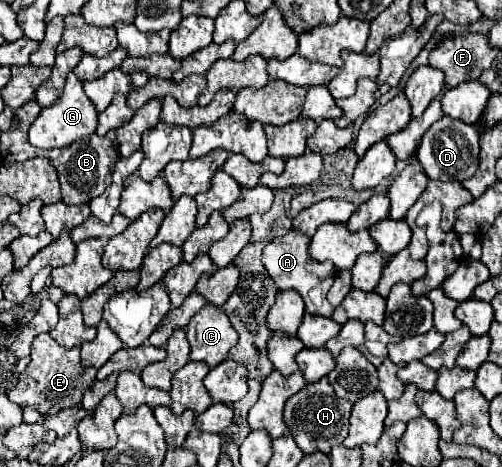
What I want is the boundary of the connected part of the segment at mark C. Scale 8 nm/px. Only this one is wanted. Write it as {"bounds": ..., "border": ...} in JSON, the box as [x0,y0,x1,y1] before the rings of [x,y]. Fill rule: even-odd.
{"bounds":[187,304,237,368],"border":[[[205,304],[187,324],[187,340],[191,344],[191,360],[205,362],[209,368],[213,368],[213,366],[221,364],[227,358],[229,350],[237,344],[237,334],[233,330],[227,314],[223,312],[223,308]]]}

